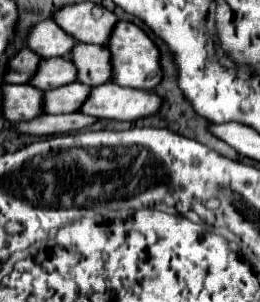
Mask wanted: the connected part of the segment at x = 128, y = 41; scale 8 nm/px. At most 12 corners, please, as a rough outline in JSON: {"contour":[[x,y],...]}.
{"contour":[[117,22],[107,48],[113,82],[161,84],[159,50],[137,24]]}

